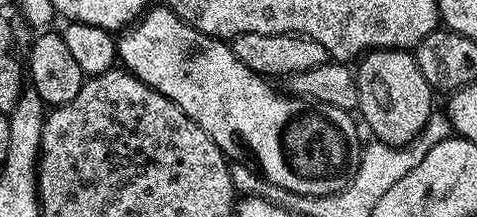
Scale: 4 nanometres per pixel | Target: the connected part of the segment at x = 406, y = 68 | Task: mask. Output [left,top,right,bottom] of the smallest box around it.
[354,48,435,146]

